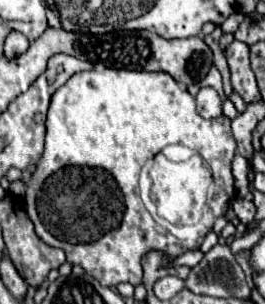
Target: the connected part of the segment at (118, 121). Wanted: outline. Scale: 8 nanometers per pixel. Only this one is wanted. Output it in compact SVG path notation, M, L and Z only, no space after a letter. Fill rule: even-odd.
M95 63L92 70L75 73L51 97L47 113L45 153L41 155L35 173L27 183L27 213L35 225L35 233L47 245L63 249L69 263L81 265L87 275L95 277L105 287L115 287L121 281L139 285L143 279L141 259L147 253L161 251L169 257L175 257L186 251L199 249L217 217L225 215L229 201L237 197L231 175L235 149L237 143L231 133L231 121L225 115L205 121L195 111L195 99L187 89L181 89L171 75L163 71L149 73L115 69ZM159 153L163 153L171 161L187 161L193 155L199 155L203 159L203 167L211 173L213 183L207 189L203 217L197 223L173 225L167 219L159 217L157 205L151 199L151 167L155 155Z

